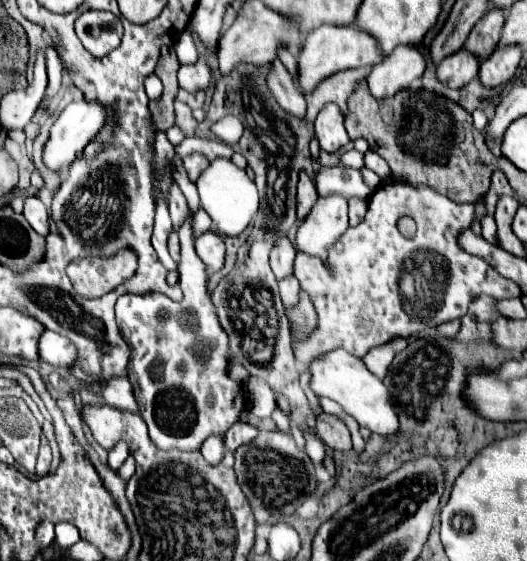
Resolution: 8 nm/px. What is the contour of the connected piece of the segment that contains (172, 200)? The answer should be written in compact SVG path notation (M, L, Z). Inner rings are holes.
M172 184L170 188L170 196L168 196L168 210L170 210L170 218L174 224L174 230L180 228L180 224L188 218L188 206L186 206L186 198L182 196L178 184Z

